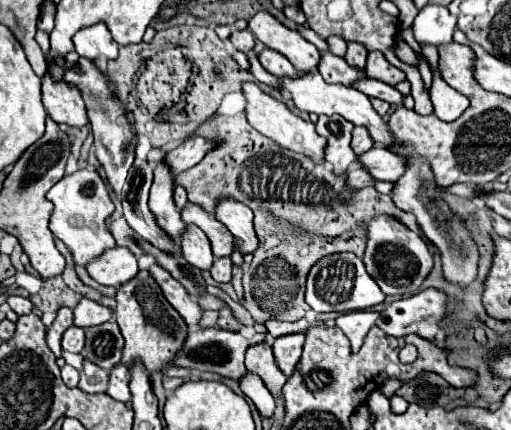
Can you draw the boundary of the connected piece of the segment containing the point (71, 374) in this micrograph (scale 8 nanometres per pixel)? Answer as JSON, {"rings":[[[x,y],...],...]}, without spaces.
{"rings":[[[63,366],[61,368],[61,378],[69,388],[75,388],[79,382],[79,370],[75,370],[73,366]]]}

